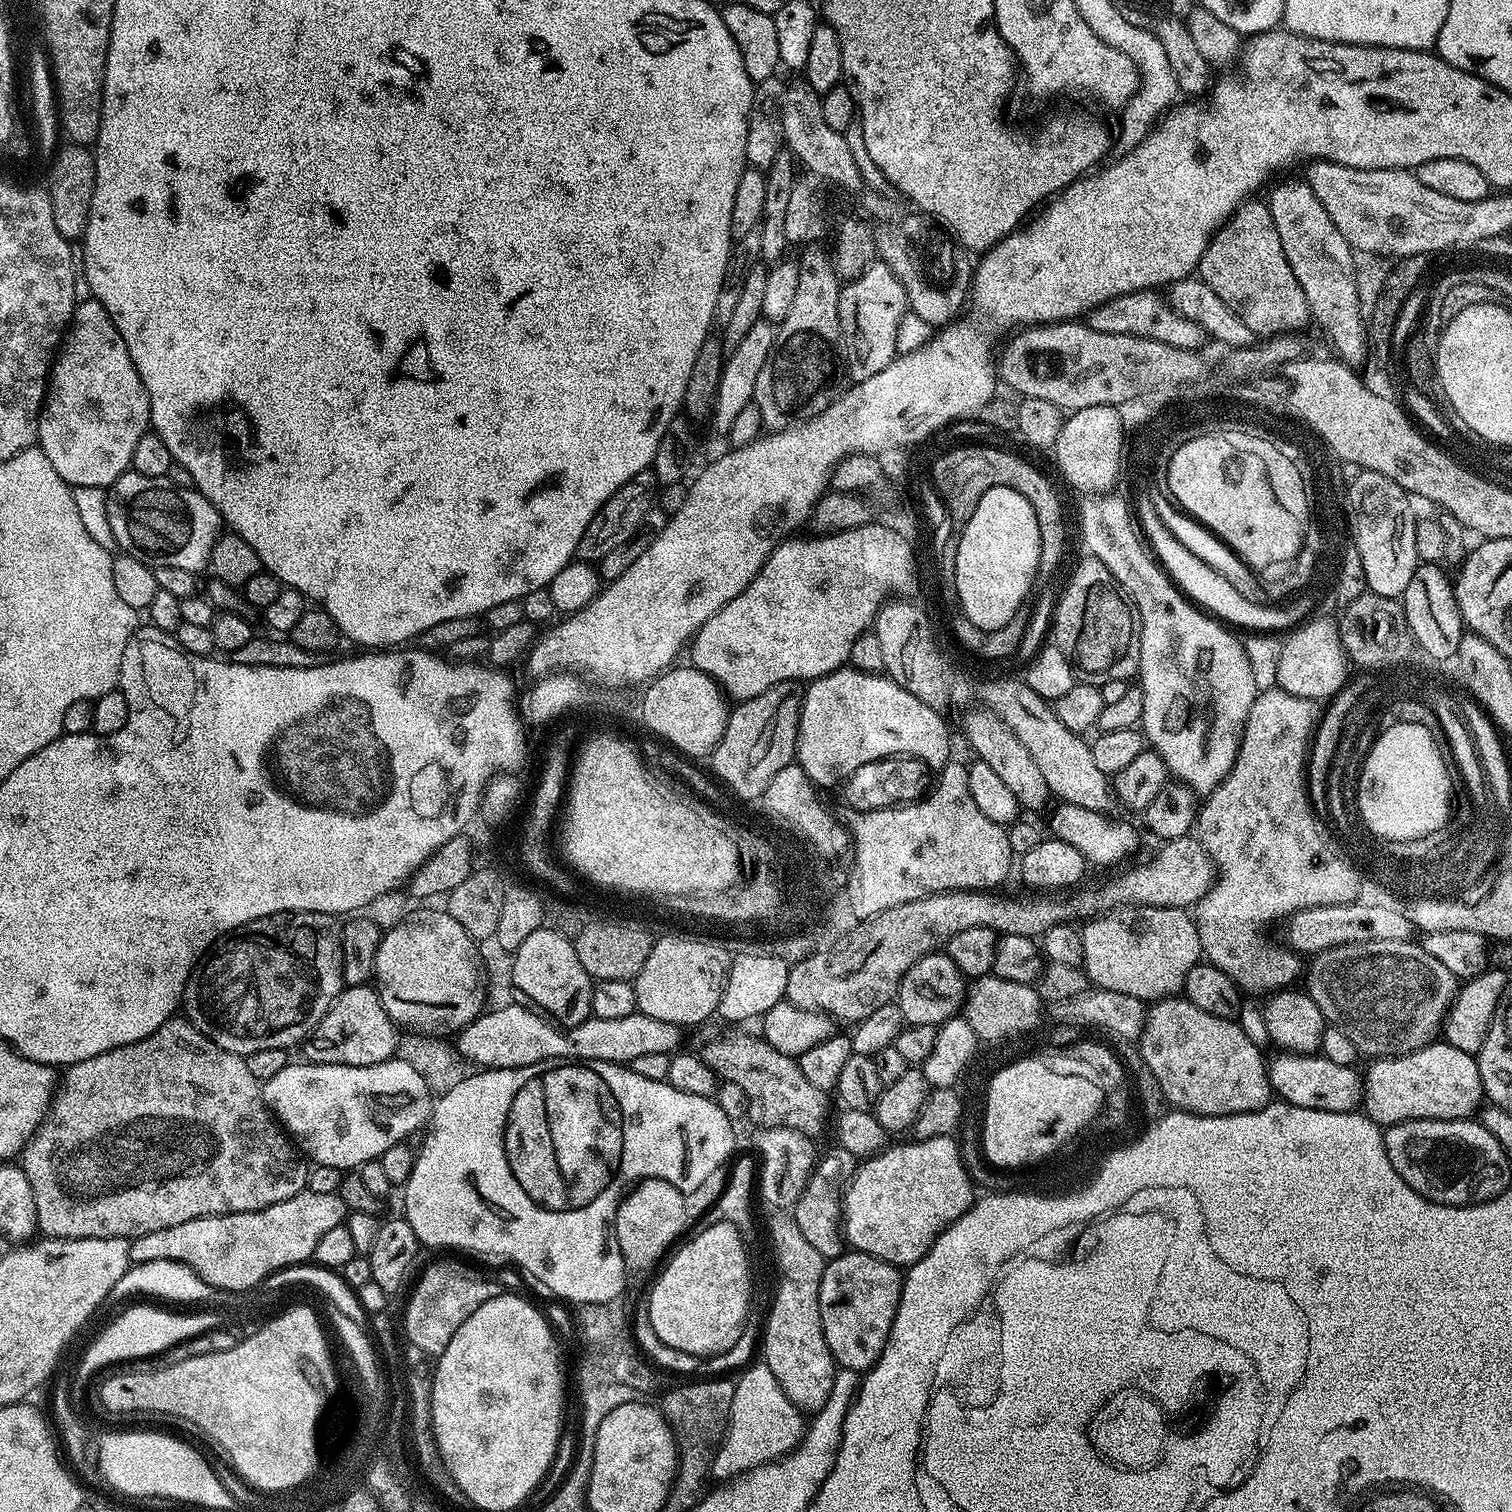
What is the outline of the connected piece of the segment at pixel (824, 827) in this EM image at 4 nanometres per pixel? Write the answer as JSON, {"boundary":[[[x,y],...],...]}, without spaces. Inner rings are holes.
{"boundary":[[[793,762],[782,766],[774,778],[770,778],[770,786],[766,786],[762,797],[762,805],[769,817],[777,821],[785,820],[788,826],[808,832],[808,836],[820,845],[821,851],[826,854],[834,854],[841,858],[848,858],[853,855],[854,845],[852,834],[847,827],[844,828],[832,817],[832,812],[820,801],[817,785],[813,784],[811,778],[802,770],[799,763]]]}

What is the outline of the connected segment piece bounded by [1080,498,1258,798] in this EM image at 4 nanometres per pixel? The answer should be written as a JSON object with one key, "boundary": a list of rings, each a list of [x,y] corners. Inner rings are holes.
{"boundary":[[[1100,498],[1097,504],[1081,506],[1080,532],[1084,535],[1085,546],[1092,551],[1089,552],[1091,559],[1102,562],[1102,566],[1114,574],[1116,582],[1136,605],[1140,618],[1138,686],[1142,690],[1144,738],[1179,783],[1197,797],[1206,798],[1230,774],[1236,761],[1250,706],[1258,691],[1254,686],[1254,674],[1250,674],[1243,643],[1235,640],[1221,621],[1205,614],[1187,599],[1154,559],[1134,523],[1133,509],[1120,500],[1108,499],[1112,498]]]}

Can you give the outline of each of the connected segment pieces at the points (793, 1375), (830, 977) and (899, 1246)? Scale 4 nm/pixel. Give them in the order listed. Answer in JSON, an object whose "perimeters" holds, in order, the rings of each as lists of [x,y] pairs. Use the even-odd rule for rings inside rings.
{"perimeters":[[[[792,1218],[773,1222],[772,1248],[776,1251],[780,1281],[775,1281],[771,1308],[766,1312],[768,1321],[764,1324],[762,1360],[774,1378],[778,1378],[782,1394],[790,1398],[794,1407],[801,1413],[815,1414],[820,1411],[826,1398],[830,1398],[830,1386],[834,1386],[838,1371],[838,1365],[830,1354],[830,1346],[826,1346],[818,1302],[826,1257],[818,1254],[818,1250],[814,1250],[814,1246],[802,1238],[802,1230],[798,1230]]],[[[1189,834],[1182,838],[1163,841],[1160,849],[1152,858],[1140,864],[1137,868],[1130,868],[1118,876],[1112,876],[1093,888],[1080,886],[1071,894],[1028,894],[1032,896],[999,896],[996,890],[961,890],[958,892],[934,892],[931,896],[906,902],[902,906],[894,906],[890,910],[865,919],[857,928],[852,928],[833,948],[825,952],[813,951],[804,961],[798,961],[788,969],[786,990],[784,991],[787,1003],[802,1010],[826,1012],[829,1016],[840,1020],[859,1022],[865,1020],[878,1006],[886,1006],[897,999],[900,983],[906,974],[924,956],[931,952],[941,951],[961,930],[970,930],[973,926],[986,926],[1000,936],[1031,936],[1040,938],[1059,924],[1073,922],[1087,922],[1101,914],[1119,910],[1125,906],[1139,906],[1142,908],[1183,908],[1191,909],[1212,888],[1214,869],[1208,852],[1202,850],[1195,835]]],[[[947,1135],[916,1140],[912,1144],[893,1143],[857,1167],[842,1198],[842,1232],[855,1251],[865,1252],[904,1270],[918,1263],[930,1250],[930,1246],[934,1246],[937,1238],[955,1220],[962,1218],[962,1214],[966,1214],[966,1210],[974,1203],[974,1183],[964,1165],[961,1145],[956,1145],[954,1140],[951,1135]]]]}

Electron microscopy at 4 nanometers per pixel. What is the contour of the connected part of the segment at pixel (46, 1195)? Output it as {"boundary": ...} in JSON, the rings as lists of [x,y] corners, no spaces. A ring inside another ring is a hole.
{"boundary":[[[173,1018],[162,1022],[162,1026],[154,1030],[154,1034],[138,1042],[118,1046],[94,1058],[69,1064],[65,1072],[68,1073],[65,1076],[63,1073],[59,1081],[46,1122],[37,1128],[22,1153],[22,1167],[30,1182],[30,1190],[34,1190],[36,1226],[45,1237],[54,1240],[81,1240],[82,1238],[128,1240],[142,1234],[150,1234],[154,1230],[182,1226],[182,1222],[190,1222],[194,1218],[262,1210],[266,1206],[286,1202],[286,1198],[294,1198],[294,1194],[305,1191],[308,1187],[309,1165],[298,1155],[293,1141],[289,1139],[264,1104],[261,1081],[256,1080],[254,1074],[250,1074],[244,1057],[239,1056],[237,1052],[218,1046],[210,1038],[203,1036],[193,1024],[189,1024],[187,1019]]]}

